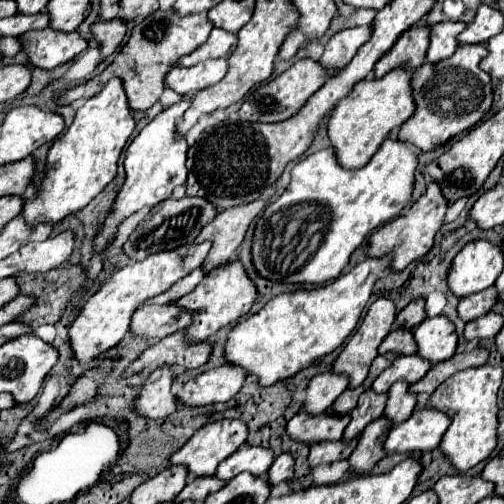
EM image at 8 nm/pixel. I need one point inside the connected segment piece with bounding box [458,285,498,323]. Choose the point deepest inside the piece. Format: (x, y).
(471, 307)

